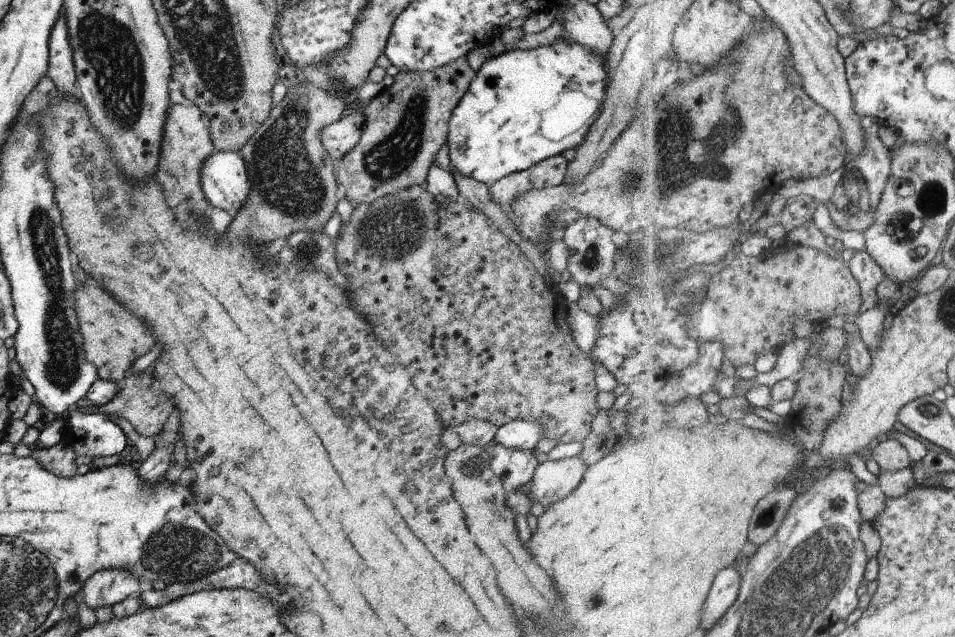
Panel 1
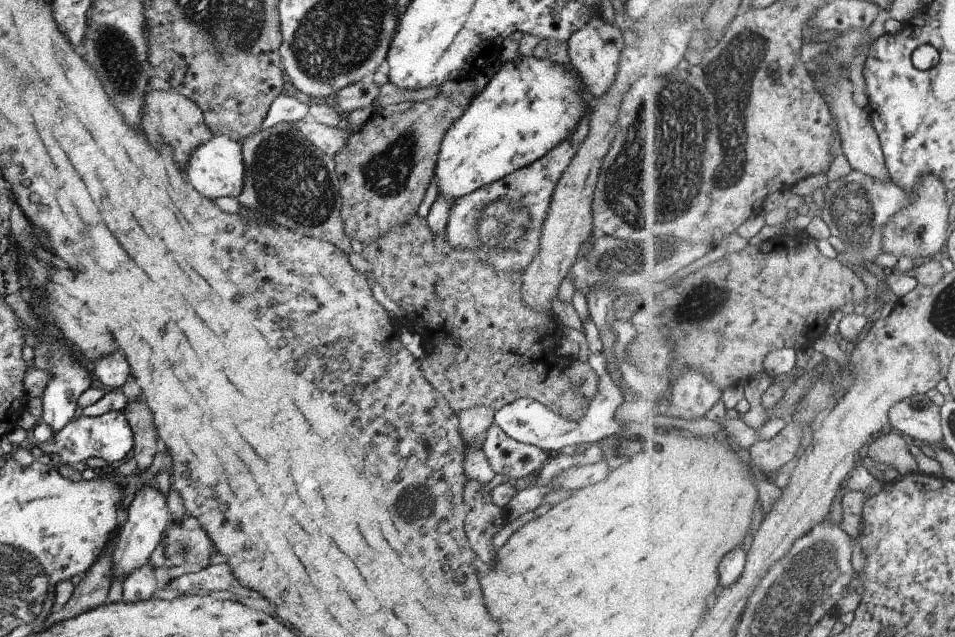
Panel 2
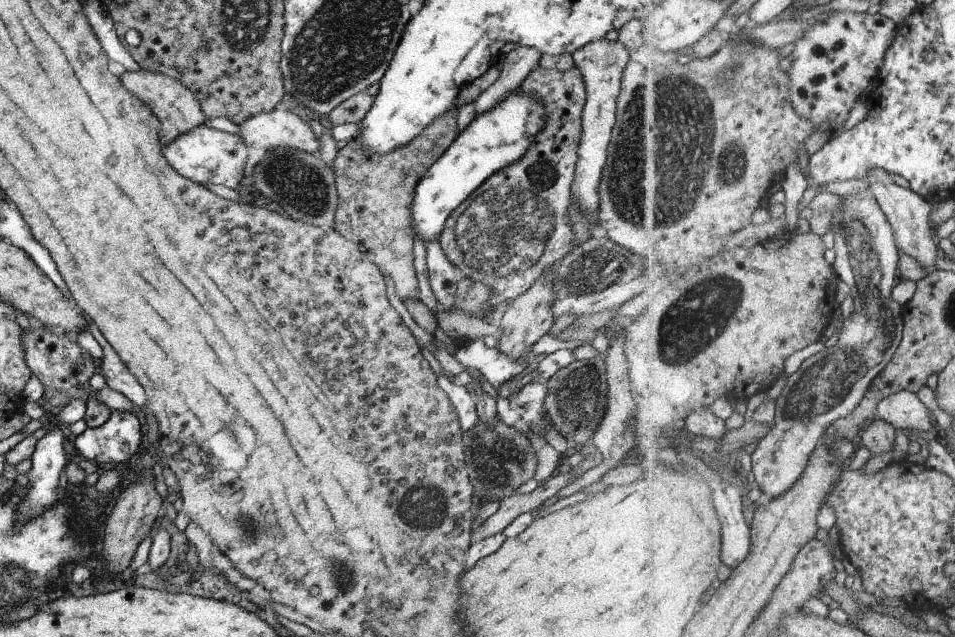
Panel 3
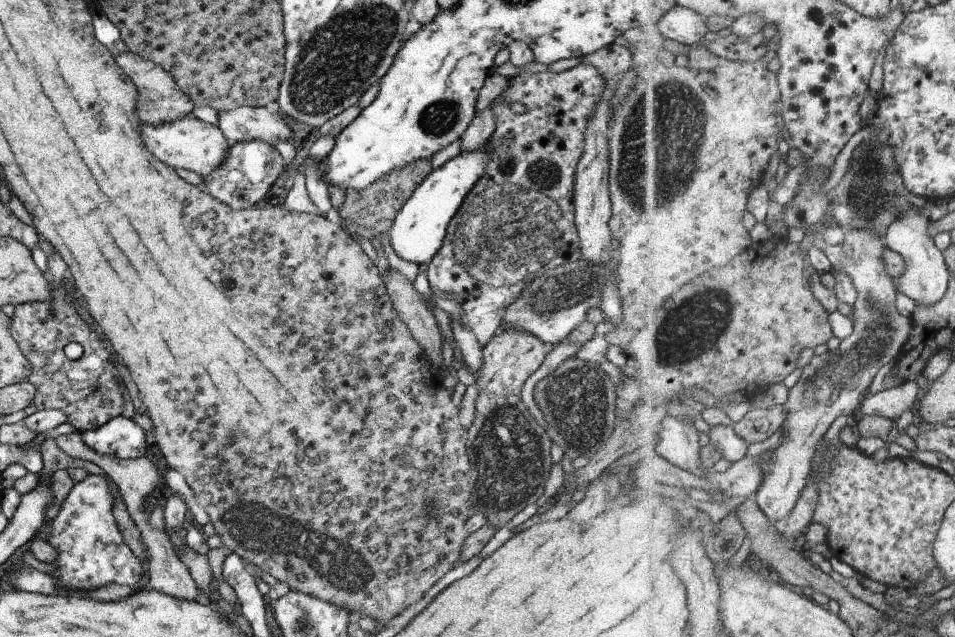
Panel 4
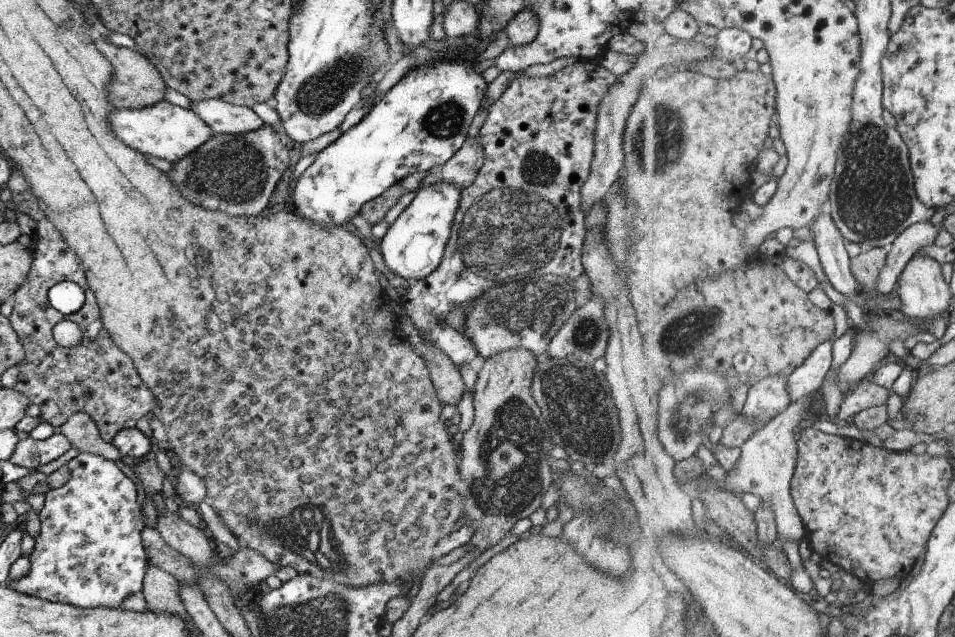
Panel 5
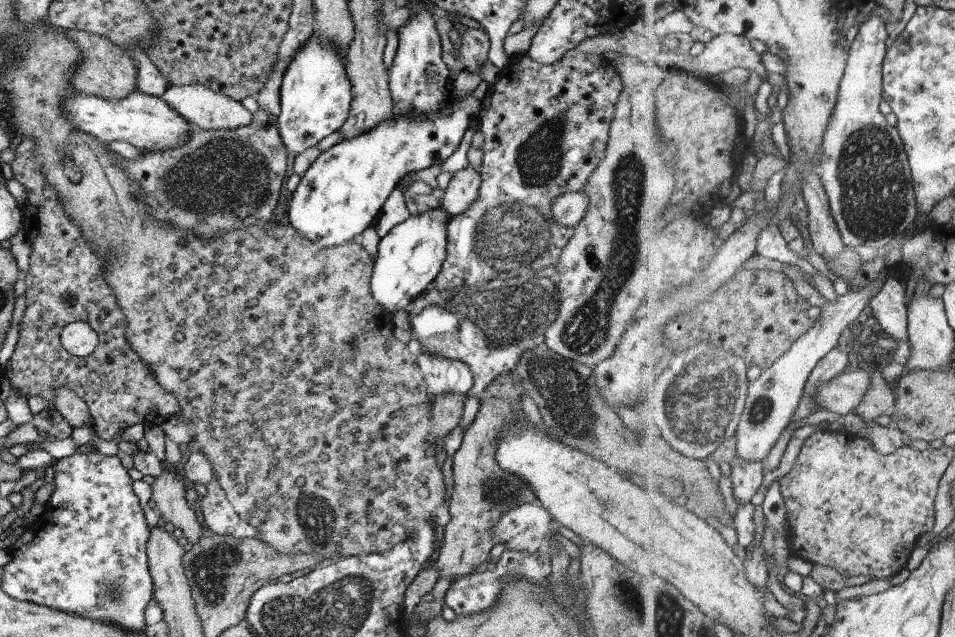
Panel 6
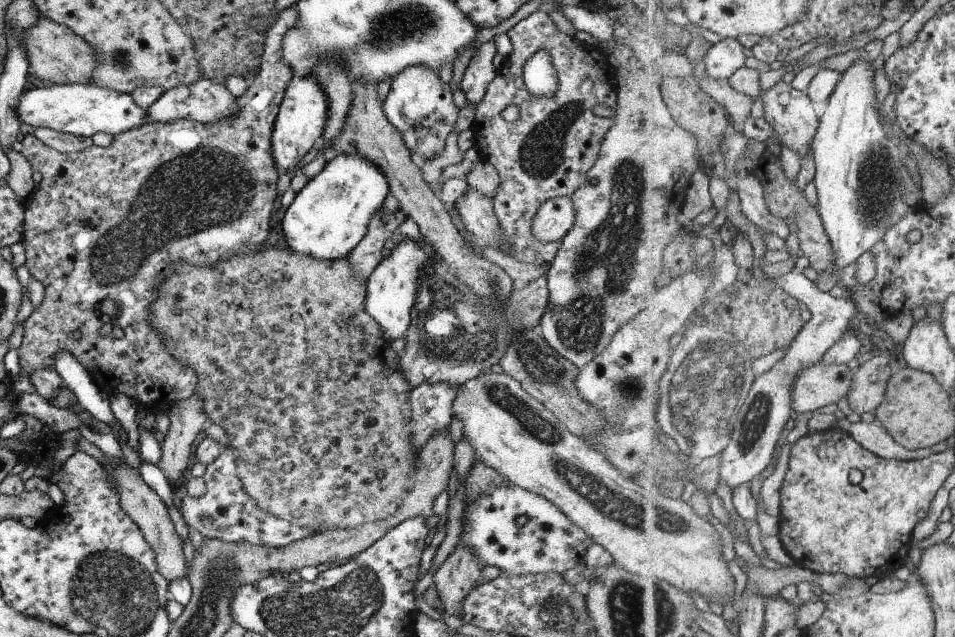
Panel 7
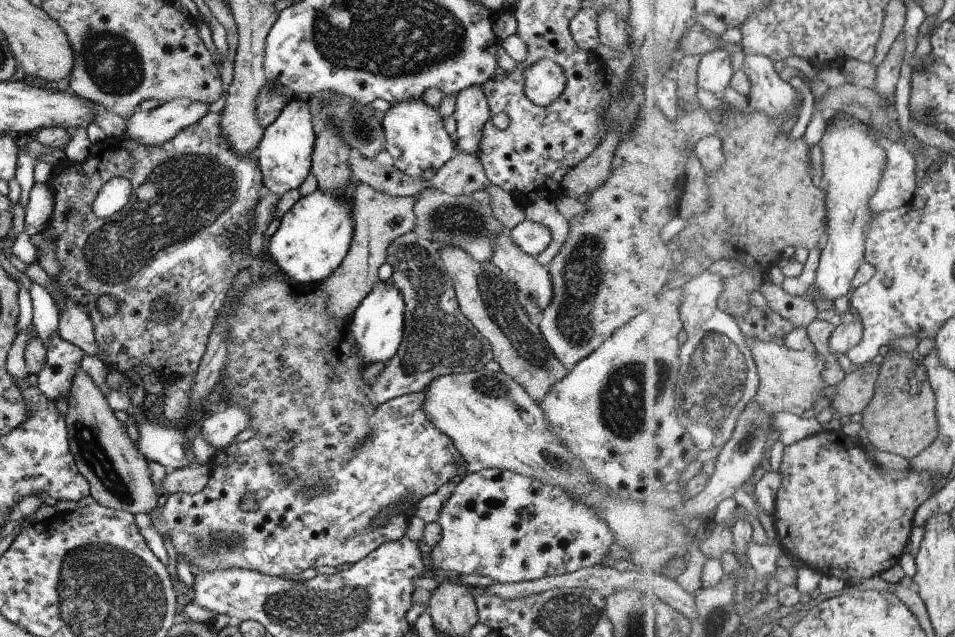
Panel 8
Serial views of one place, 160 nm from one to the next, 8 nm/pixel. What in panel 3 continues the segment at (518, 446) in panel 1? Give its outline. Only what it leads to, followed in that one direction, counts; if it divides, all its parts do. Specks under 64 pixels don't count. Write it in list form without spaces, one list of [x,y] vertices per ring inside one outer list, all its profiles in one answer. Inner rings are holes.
[[[527,383],[514,396],[498,398],[496,402],[496,416],[505,426],[513,427],[522,435],[529,431],[539,432],[547,426],[550,418],[544,409],[544,383]]]

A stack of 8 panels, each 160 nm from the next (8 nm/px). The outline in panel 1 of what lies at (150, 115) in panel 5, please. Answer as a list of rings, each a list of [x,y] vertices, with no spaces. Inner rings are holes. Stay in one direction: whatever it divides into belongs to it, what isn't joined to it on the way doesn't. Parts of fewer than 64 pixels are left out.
[[[213,152],[200,169],[200,187],[210,207],[226,210],[233,218],[249,194],[243,159],[237,152]]]

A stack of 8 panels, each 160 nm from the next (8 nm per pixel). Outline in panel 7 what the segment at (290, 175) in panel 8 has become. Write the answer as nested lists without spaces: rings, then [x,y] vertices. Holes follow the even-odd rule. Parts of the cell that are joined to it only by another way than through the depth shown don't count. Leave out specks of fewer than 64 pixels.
[[[313,75],[293,76],[285,87],[270,136],[270,151],[276,169],[284,173],[319,141],[326,123],[328,100]]]

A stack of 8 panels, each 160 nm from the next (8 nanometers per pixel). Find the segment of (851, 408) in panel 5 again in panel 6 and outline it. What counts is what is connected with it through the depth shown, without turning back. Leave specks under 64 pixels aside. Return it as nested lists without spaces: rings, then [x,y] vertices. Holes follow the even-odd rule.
[[[855,363],[843,374],[821,386],[818,392],[819,408],[829,409],[841,416],[849,412],[855,413],[871,383],[872,374],[869,367],[861,367]]]

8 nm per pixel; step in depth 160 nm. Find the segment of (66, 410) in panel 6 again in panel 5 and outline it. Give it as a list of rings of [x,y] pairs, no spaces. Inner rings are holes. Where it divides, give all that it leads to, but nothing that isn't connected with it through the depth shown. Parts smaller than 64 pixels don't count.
[[[72,414],[60,426],[60,433],[67,439],[70,448],[75,448],[80,453],[91,453],[106,461],[123,462],[123,456],[117,454],[117,449],[111,443],[101,440],[98,428],[95,428],[88,414]]]

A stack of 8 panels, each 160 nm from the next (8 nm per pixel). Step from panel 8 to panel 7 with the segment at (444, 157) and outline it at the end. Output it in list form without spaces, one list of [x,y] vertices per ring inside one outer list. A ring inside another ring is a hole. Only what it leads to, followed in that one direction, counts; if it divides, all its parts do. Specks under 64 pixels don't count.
[[[421,65],[405,67],[391,79],[382,102],[382,111],[399,131],[403,144],[417,164],[443,154],[445,136],[454,127],[458,112],[451,99],[448,83],[443,83],[432,68]]]

